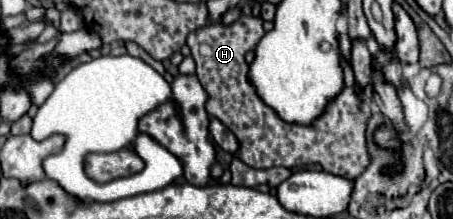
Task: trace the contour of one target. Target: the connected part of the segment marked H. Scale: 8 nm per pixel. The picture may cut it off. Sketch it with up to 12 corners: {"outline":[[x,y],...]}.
{"outline":[[259,16],[187,36],[207,114],[251,168],[319,164],[355,180],[371,162],[373,84],[309,126],[281,120],[249,82]]}

